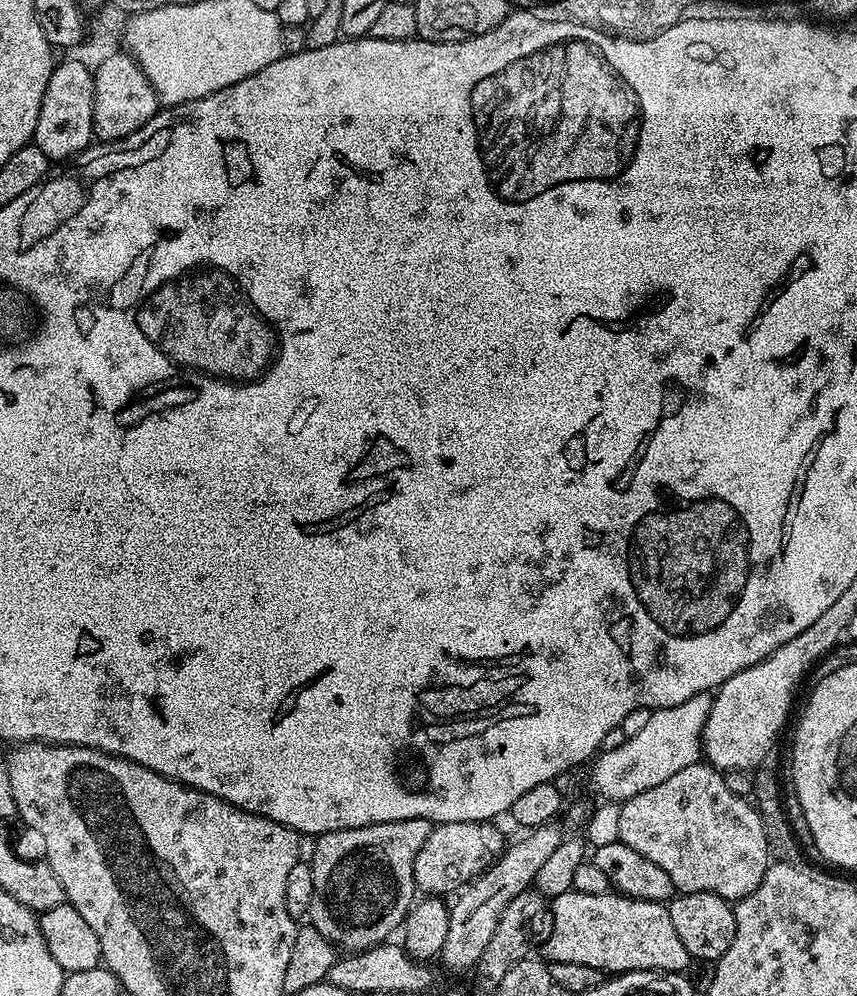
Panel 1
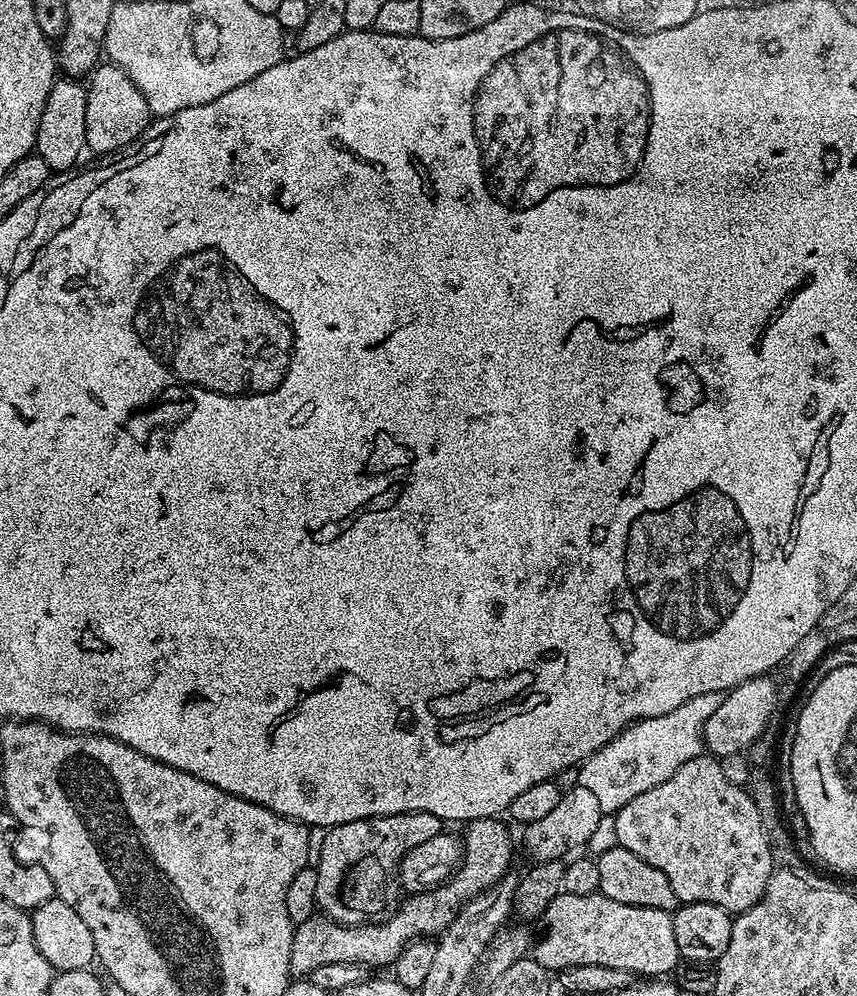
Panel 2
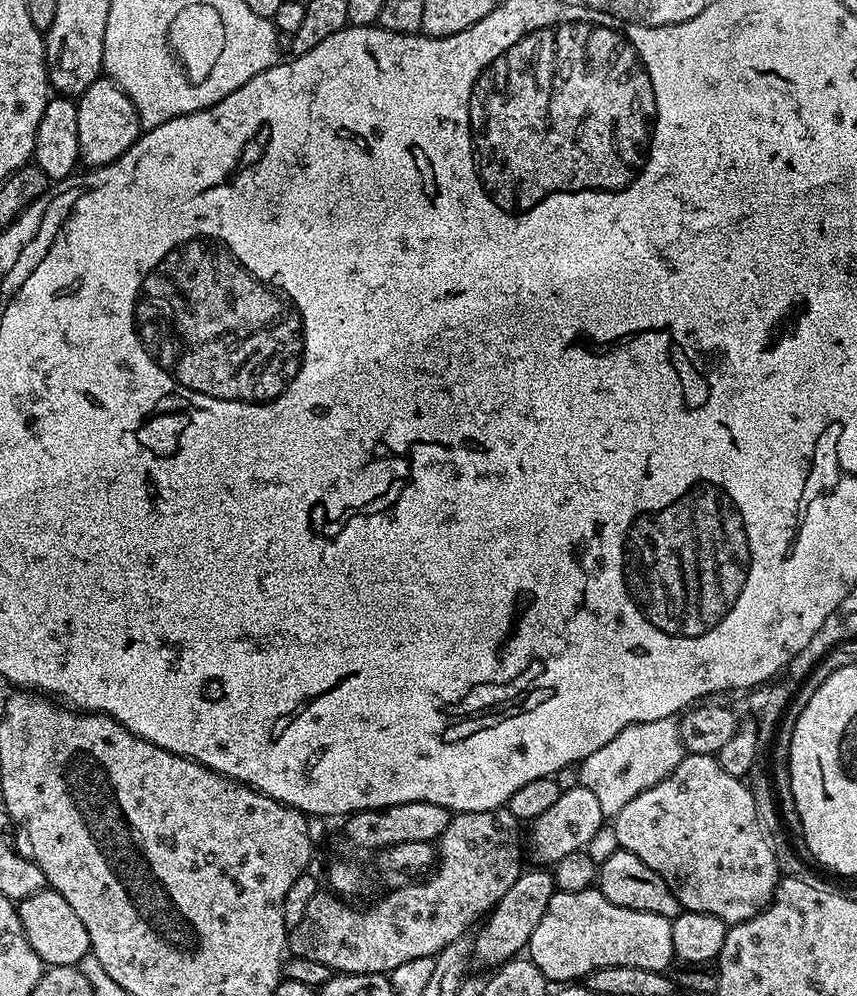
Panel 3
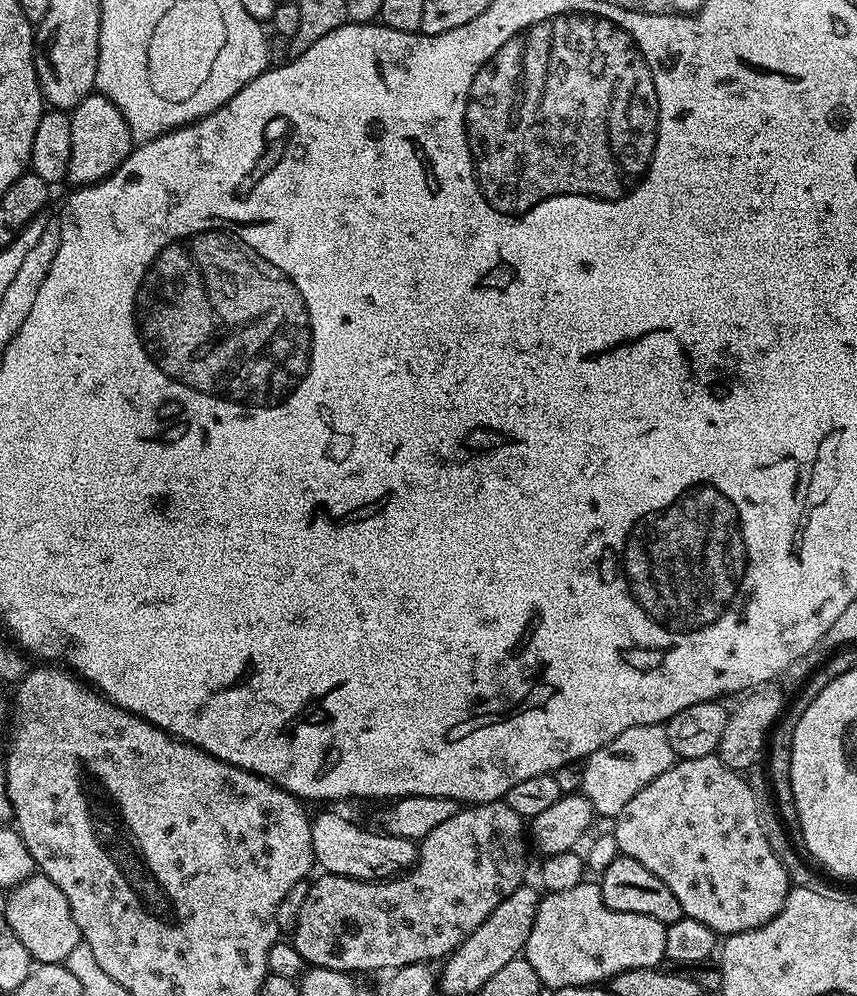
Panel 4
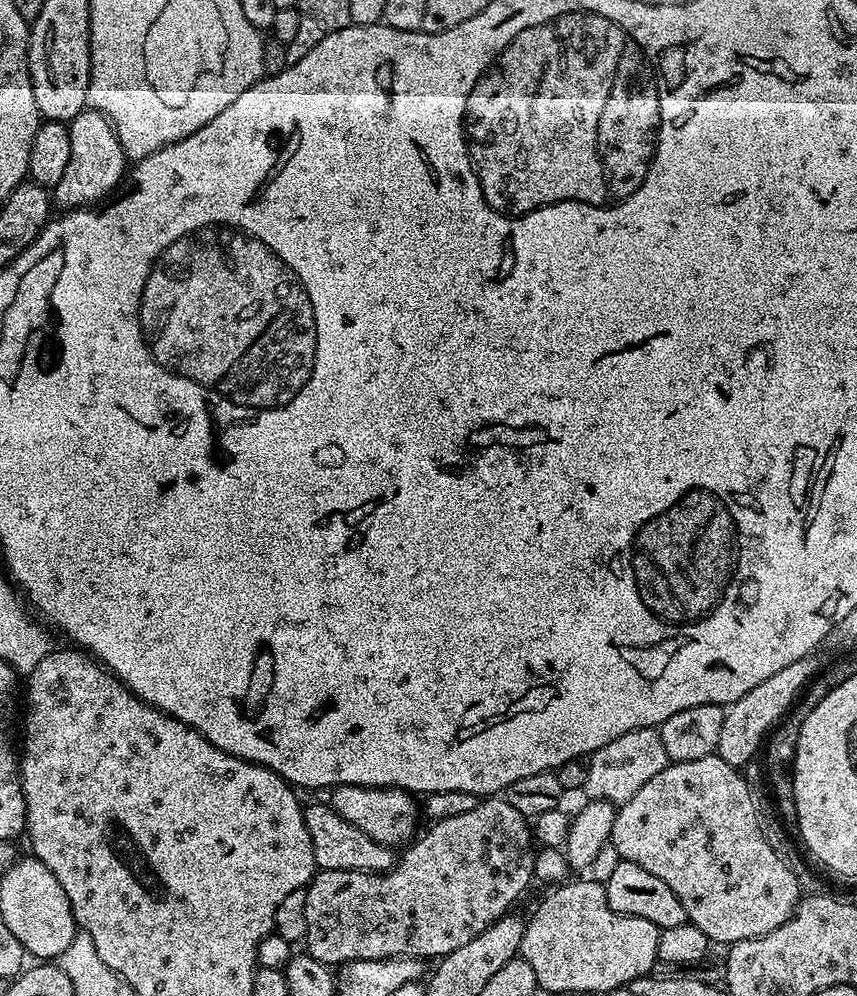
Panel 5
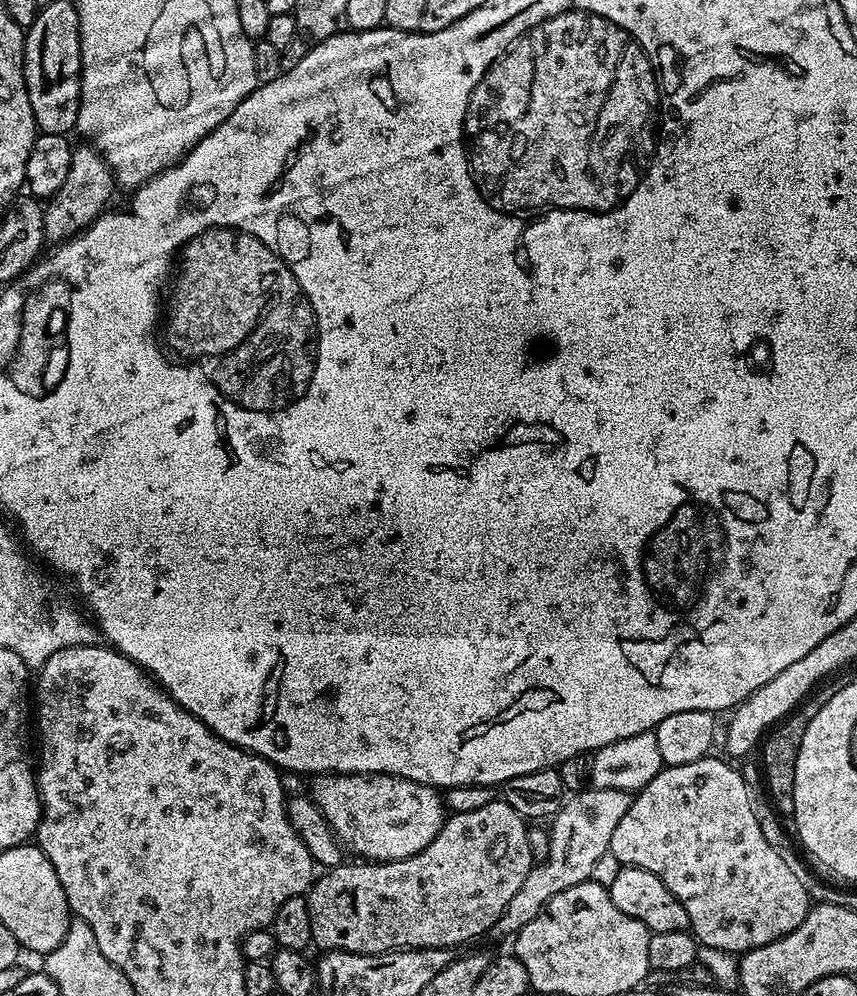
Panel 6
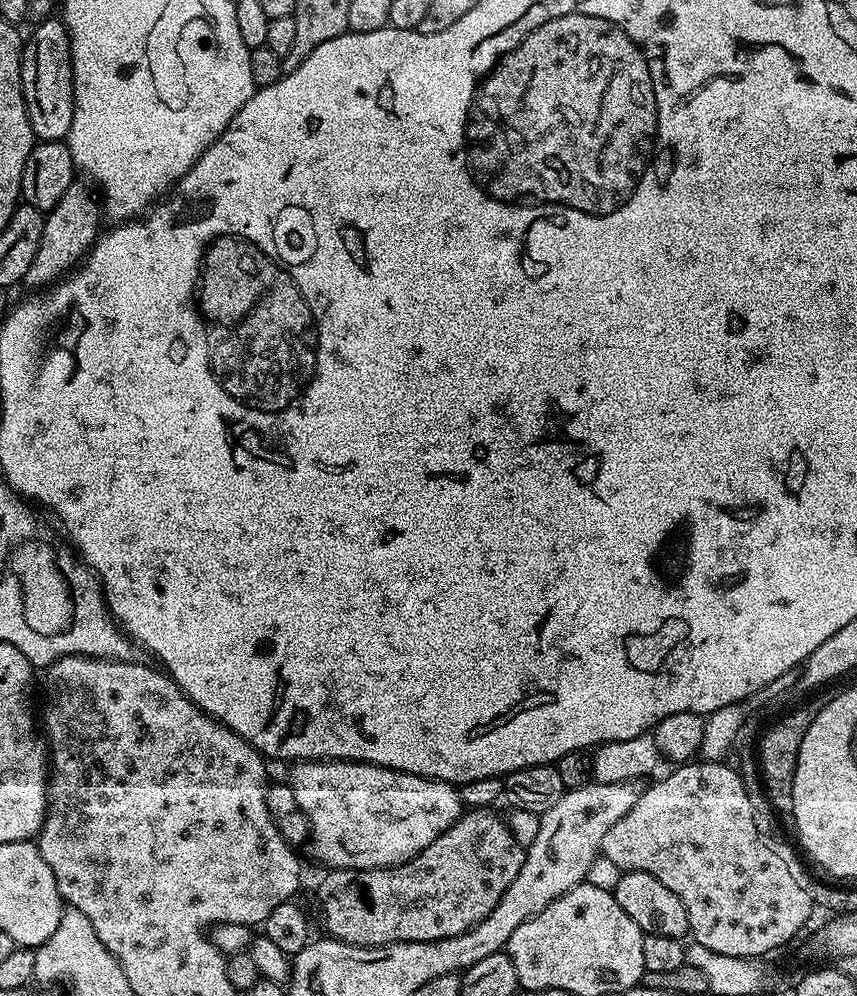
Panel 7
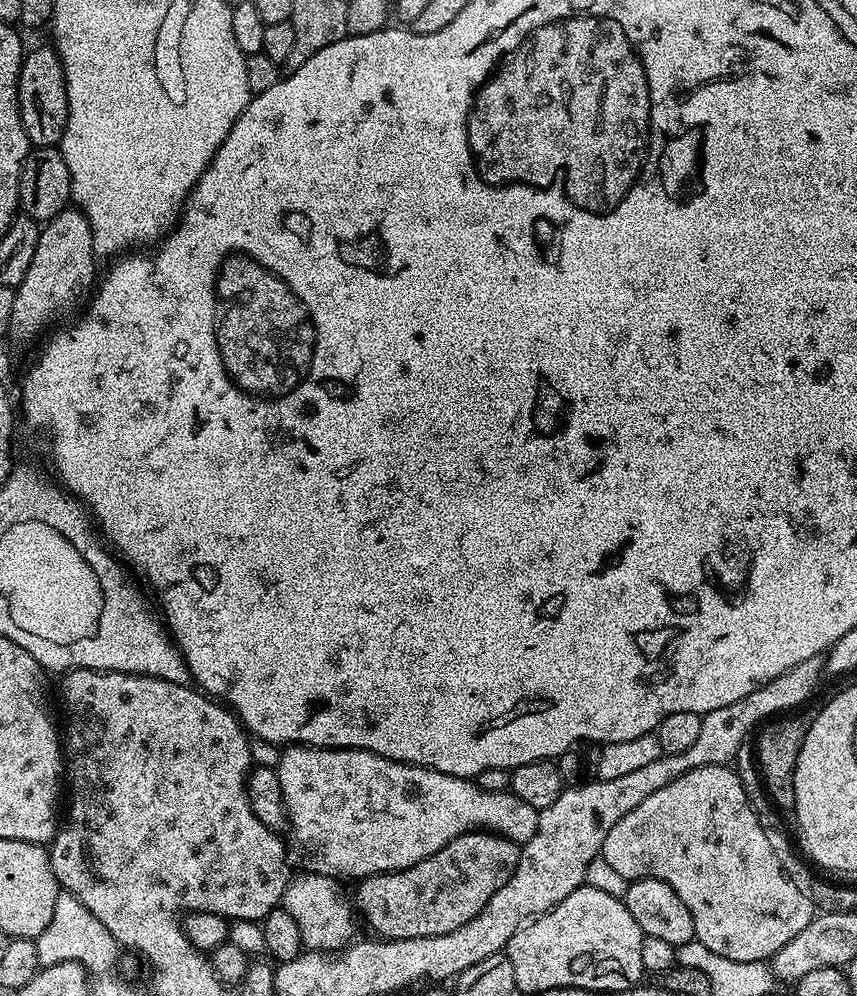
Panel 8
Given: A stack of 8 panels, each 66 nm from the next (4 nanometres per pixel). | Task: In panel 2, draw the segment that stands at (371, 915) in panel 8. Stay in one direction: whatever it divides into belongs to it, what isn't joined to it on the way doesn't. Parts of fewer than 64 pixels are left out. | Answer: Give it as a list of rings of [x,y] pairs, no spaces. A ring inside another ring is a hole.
[[[487,816],[471,821],[465,828],[468,829],[462,835],[460,867],[452,873],[447,884],[440,884],[428,892],[409,895],[404,898],[408,900],[401,902],[396,913],[393,911],[379,922],[349,926],[338,924],[323,914],[314,914],[306,918],[306,922],[295,925],[290,946],[292,976],[308,978],[316,967],[334,962],[392,966],[408,944],[421,938],[439,937],[446,930],[446,926],[454,922],[456,912],[468,900],[494,886],[512,868],[512,836],[500,818]]]

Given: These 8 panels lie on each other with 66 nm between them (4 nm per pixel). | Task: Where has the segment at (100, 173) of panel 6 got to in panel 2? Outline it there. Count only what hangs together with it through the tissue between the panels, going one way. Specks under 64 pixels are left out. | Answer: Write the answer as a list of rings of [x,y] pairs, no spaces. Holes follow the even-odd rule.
[[[101,62],[92,69],[86,80],[86,148],[91,152],[119,153],[129,142],[137,140],[154,117],[142,90],[130,82],[130,74],[111,62]]]

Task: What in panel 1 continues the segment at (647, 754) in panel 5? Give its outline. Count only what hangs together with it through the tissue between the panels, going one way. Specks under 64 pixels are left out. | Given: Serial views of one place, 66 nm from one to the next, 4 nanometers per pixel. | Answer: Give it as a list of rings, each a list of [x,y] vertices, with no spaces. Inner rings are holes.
[[[699,692],[678,706],[658,708],[633,736],[628,736],[617,748],[601,751],[595,757],[592,780],[608,802],[623,802],[666,782],[666,778],[686,770],[686,766],[697,763],[702,756],[702,741],[706,718],[710,718],[712,692]]]

